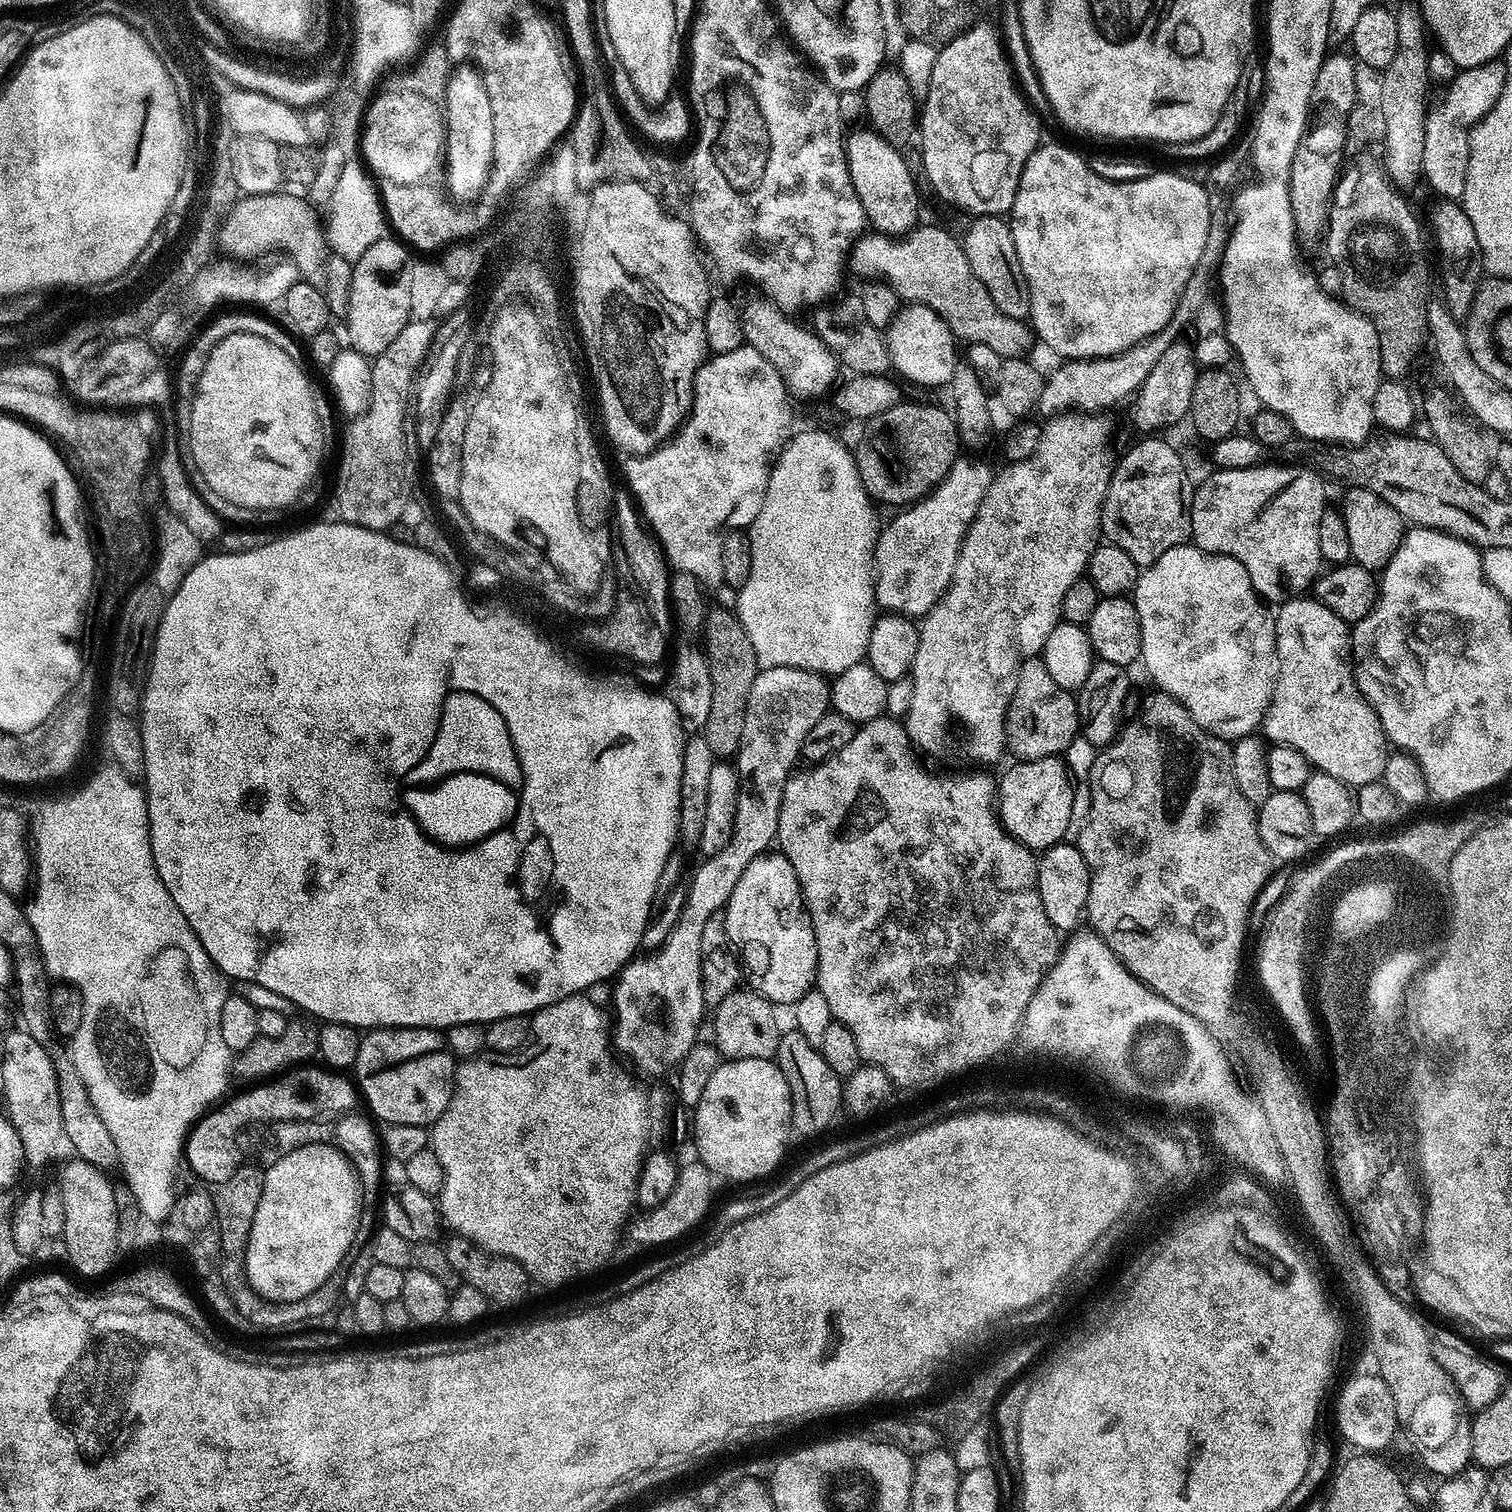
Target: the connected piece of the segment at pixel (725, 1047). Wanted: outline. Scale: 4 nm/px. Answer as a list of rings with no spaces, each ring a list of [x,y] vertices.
[[[737,990],[726,994],[726,998],[722,998],[720,1004],[715,1005],[713,1014],[710,1016],[710,1024],[712,1020],[712,1036],[711,1039],[716,1045],[716,1049],[720,1051],[721,1057],[729,1060],[741,1060],[742,1058],[758,1058],[759,1060],[771,1060],[775,1057],[778,1050],[778,1042],[782,1035],[782,1027],[780,1028],[780,1020],[776,1017],[778,1012],[777,1005],[773,1004],[758,992],[751,990]]]

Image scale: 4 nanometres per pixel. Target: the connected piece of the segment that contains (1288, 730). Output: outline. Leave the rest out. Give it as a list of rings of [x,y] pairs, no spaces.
[[[1315,598],[1286,600],[1274,612],[1276,618],[1276,653],[1280,669],[1276,689],[1264,715],[1262,732],[1272,744],[1285,744],[1301,752],[1318,772],[1330,774],[1349,786],[1369,784],[1384,775],[1384,764],[1390,755],[1378,714],[1356,684],[1349,656],[1352,650],[1350,626],[1334,610],[1322,606]]]

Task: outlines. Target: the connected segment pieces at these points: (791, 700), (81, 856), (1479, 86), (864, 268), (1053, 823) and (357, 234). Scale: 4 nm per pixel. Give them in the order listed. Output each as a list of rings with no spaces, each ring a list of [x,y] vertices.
[[[760,668],[757,676],[754,678],[753,686],[750,688],[749,701],[746,704],[745,710],[745,724],[742,726],[742,736],[740,748],[737,750],[734,757],[734,767],[736,770],[736,777],[738,778],[738,806],[734,814],[734,830],[730,834],[730,842],[726,842],[726,846],[722,846],[722,850],[718,850],[718,854],[707,857],[703,861],[704,865],[697,870],[692,876],[692,881],[688,884],[688,893],[684,896],[684,905],[680,908],[680,913],[676,916],[676,921],[672,924],[672,929],[668,932],[668,937],[660,944],[660,949],[657,952],[652,952],[649,956],[643,954],[637,955],[635,958],[628,961],[623,968],[620,969],[618,975],[615,977],[614,985],[616,989],[612,992],[612,1008],[616,1011],[616,1020],[614,1016],[614,1023],[610,1028],[610,1043],[617,1053],[625,1061],[629,1060],[638,1071],[644,1076],[664,1076],[668,1071],[679,1069],[680,1064],[686,1058],[686,1054],[690,1054],[690,1050],[696,1043],[700,1032],[700,1023],[705,1023],[706,1005],[704,1002],[704,991],[702,990],[702,966],[700,959],[702,958],[702,929],[706,927],[706,921],[709,920],[710,914],[715,912],[723,912],[730,894],[734,894],[734,886],[738,886],[738,878],[742,878],[742,874],[746,871],[746,866],[750,866],[750,862],[754,862],[754,858],[764,855],[773,847],[776,840],[776,831],[778,830],[778,814],[782,806],[782,794],[786,782],[793,775],[796,760],[801,759],[800,747],[806,738],[806,734],[810,734],[810,729],[816,725],[818,718],[822,718],[830,711],[830,684],[821,673],[811,672],[810,670],[802,670],[801,668]]]
[[[111,767],[94,773],[77,792],[42,805],[37,810],[36,817],[30,820],[30,844],[34,849],[34,887],[31,889],[32,901],[26,904],[26,911],[46,970],[49,974],[60,972],[61,978],[64,979],[61,981],[79,990],[84,999],[82,1026],[76,1035],[71,1037],[70,1053],[78,1073],[81,1074],[82,1082],[85,1083],[90,1100],[114,1138],[120,1155],[119,1163],[122,1169],[124,1168],[123,1181],[134,1194],[142,1214],[146,1214],[148,1220],[163,1222],[176,1201],[176,1171],[179,1170],[180,1164],[182,1166],[184,1146],[192,1131],[192,1125],[202,1115],[200,1104],[215,1105],[225,1095],[223,1092],[227,1090],[228,1080],[230,1081],[234,1054],[226,1046],[226,1042],[222,1042],[220,1025],[222,1002],[226,1002],[230,994],[230,984],[224,973],[212,961],[210,954],[206,954],[198,934],[194,934],[190,922],[186,922],[186,914],[182,914],[182,910],[178,910],[178,905],[174,903],[174,898],[170,898],[170,890],[162,886],[162,878],[158,878],[150,846],[148,797],[144,795],[143,787],[130,778],[127,772],[121,772],[119,767]]]
[[[1499,59],[1488,64],[1465,68],[1447,81],[1444,97],[1440,104],[1432,104],[1424,119],[1424,153],[1422,154],[1423,179],[1434,191],[1448,202],[1456,202],[1466,190],[1466,170],[1470,154],[1470,134],[1480,123],[1480,119],[1492,109],[1494,102],[1504,89],[1506,69]]]
[[[932,224],[926,225],[925,228],[917,226],[907,236],[884,236],[881,232],[869,231],[852,245],[846,264],[851,275],[853,272],[856,276],[872,276],[868,278],[875,278],[893,288],[901,301],[921,304],[934,310],[950,326],[957,341],[965,345],[985,344],[1005,360],[1015,360],[1023,357],[1027,353],[1024,351],[1034,344],[1034,333],[1025,321],[1010,318],[994,306],[990,294],[986,294],[986,286],[982,286],[974,270],[970,270],[970,262],[964,253],[963,243],[957,237],[955,240],[944,228],[935,228]]]
[[[1047,756],[1037,760],[1020,760],[1012,762],[1004,772],[1004,777],[998,780],[998,817],[1005,832],[1018,843],[1033,850],[1052,848],[1061,843],[1073,827],[1072,807],[1074,806],[1074,785],[1068,774],[1067,763],[1060,756]]]
[[[359,159],[347,160],[342,166],[342,174],[338,174],[338,186],[334,186],[334,194],[326,205],[326,211],[326,243],[348,261],[360,260],[362,254],[374,246],[374,242],[385,239],[386,217],[381,193],[377,181]]]

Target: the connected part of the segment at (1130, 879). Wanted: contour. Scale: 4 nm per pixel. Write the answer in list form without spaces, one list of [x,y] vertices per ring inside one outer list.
[[[1152,690],[1148,697],[1145,695],[1141,699],[1136,716],[1119,729],[1116,739],[1097,751],[1087,786],[1090,790],[1090,810],[1086,822],[1078,828],[1078,847],[1090,874],[1086,920],[1092,923],[1091,931],[1103,938],[1106,946],[1110,946],[1110,950],[1123,962],[1131,976],[1136,977],[1162,998],[1174,1002],[1174,1006],[1186,1010],[1186,1014],[1198,1018],[1207,1028],[1212,1029],[1213,1033],[1223,1033],[1234,1010],[1232,995],[1236,992],[1236,975],[1240,972],[1244,935],[1248,932],[1248,915],[1251,914],[1252,903],[1259,898],[1264,883],[1271,878],[1272,864],[1274,865],[1274,857],[1270,850],[1264,848],[1260,837],[1256,821],[1257,809],[1250,802],[1246,802],[1246,798],[1242,798],[1242,790],[1238,790],[1238,782],[1234,782],[1229,741],[1198,726],[1198,722],[1190,718],[1186,706],[1182,706],[1170,694]]]

